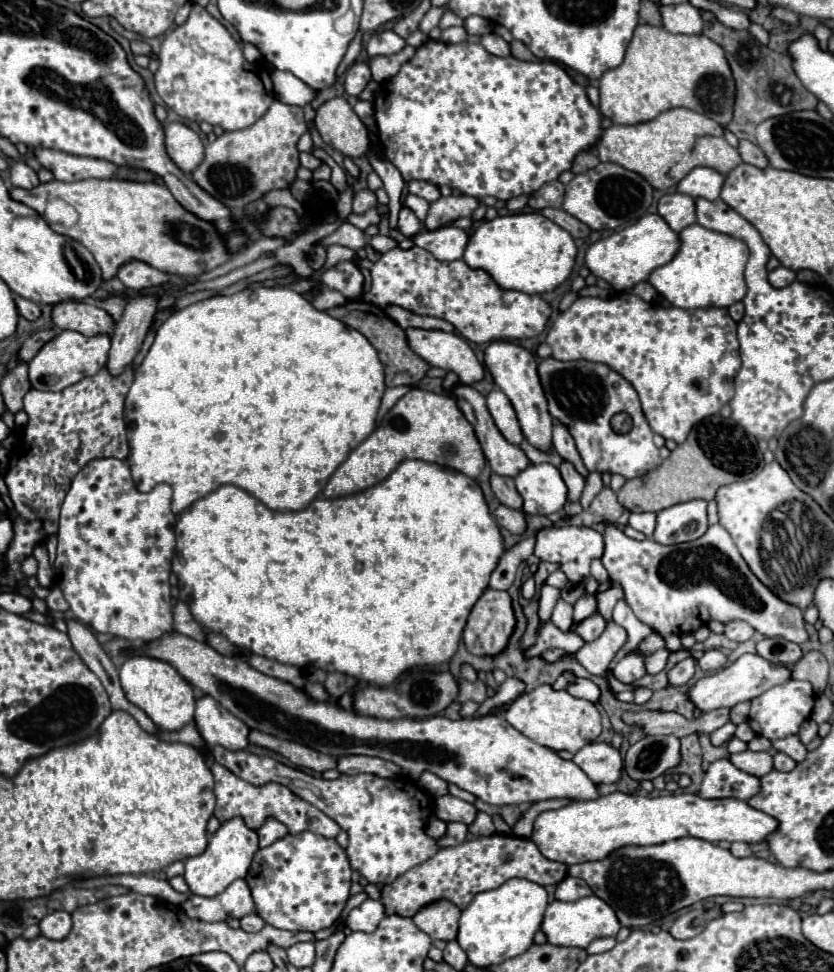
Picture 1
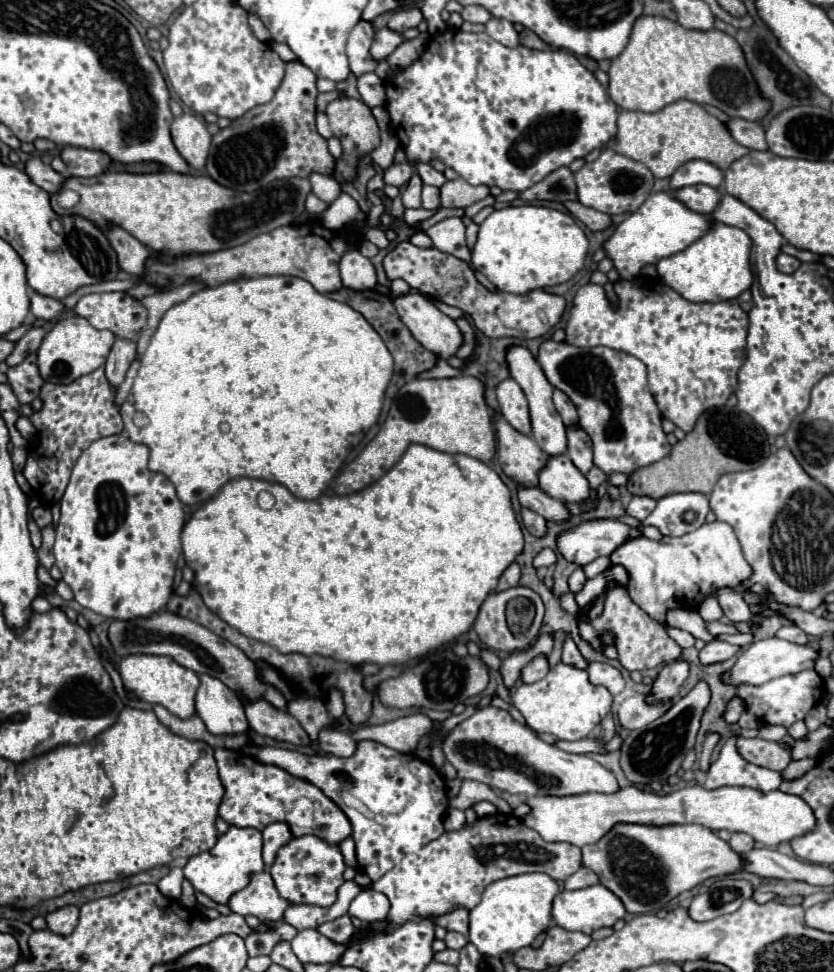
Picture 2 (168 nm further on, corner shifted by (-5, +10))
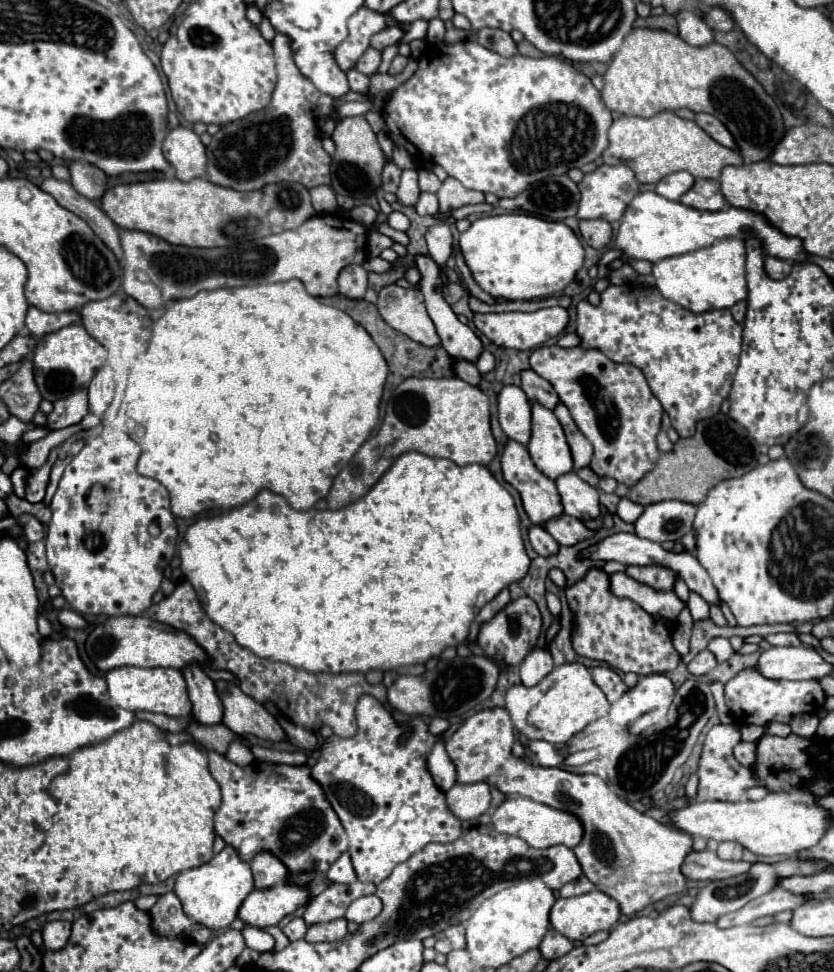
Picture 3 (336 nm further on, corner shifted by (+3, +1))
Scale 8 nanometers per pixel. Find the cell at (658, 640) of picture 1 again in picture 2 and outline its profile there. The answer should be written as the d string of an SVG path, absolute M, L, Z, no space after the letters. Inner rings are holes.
M609 589L605 591L605 603L599 617L591 623L597 631L607 631L613 635L613 643L619 653L619 661L629 671L645 671L681 659L683 649L667 635L665 625L651 619L637 603L631 601L627 589Z

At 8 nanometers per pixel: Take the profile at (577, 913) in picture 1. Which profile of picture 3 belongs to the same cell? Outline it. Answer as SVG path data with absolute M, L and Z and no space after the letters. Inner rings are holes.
M599 890L573 898L557 898L551 908L551 926L573 942L581 942L599 930L609 930L619 918L617 902Z

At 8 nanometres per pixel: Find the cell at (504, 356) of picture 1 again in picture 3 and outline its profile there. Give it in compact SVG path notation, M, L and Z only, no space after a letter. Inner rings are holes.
M531 400L531 418L531 440L527 444L527 450L535 466L551 480L565 472L571 472L573 458L555 414L541 406L537 400Z

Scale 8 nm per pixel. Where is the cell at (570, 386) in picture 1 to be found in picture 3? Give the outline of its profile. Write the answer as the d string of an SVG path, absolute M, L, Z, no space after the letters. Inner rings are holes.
M535 348L529 358L531 370L551 382L559 400L569 408L577 428L593 444L593 460L589 468L599 478L613 478L625 486L639 482L659 460L657 434L661 430L663 408L651 394L643 372L631 364L611 362L599 350L585 348Z

